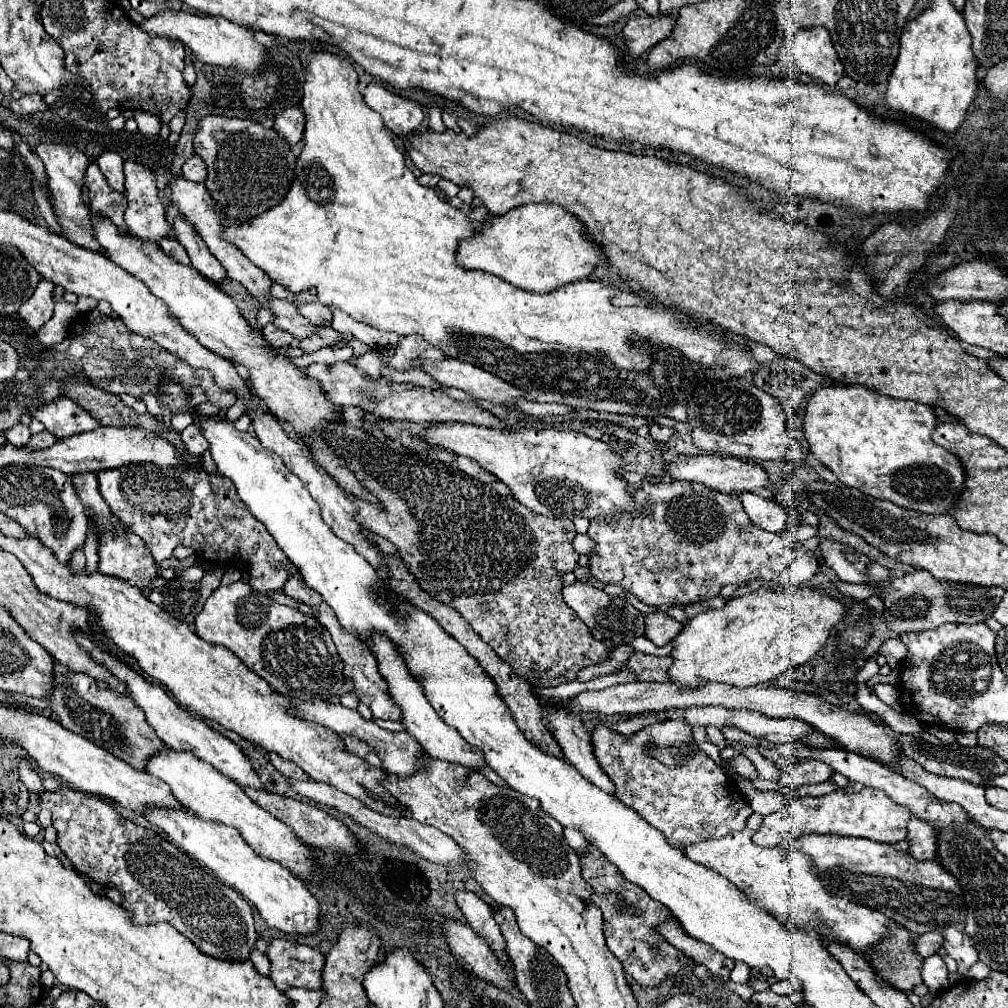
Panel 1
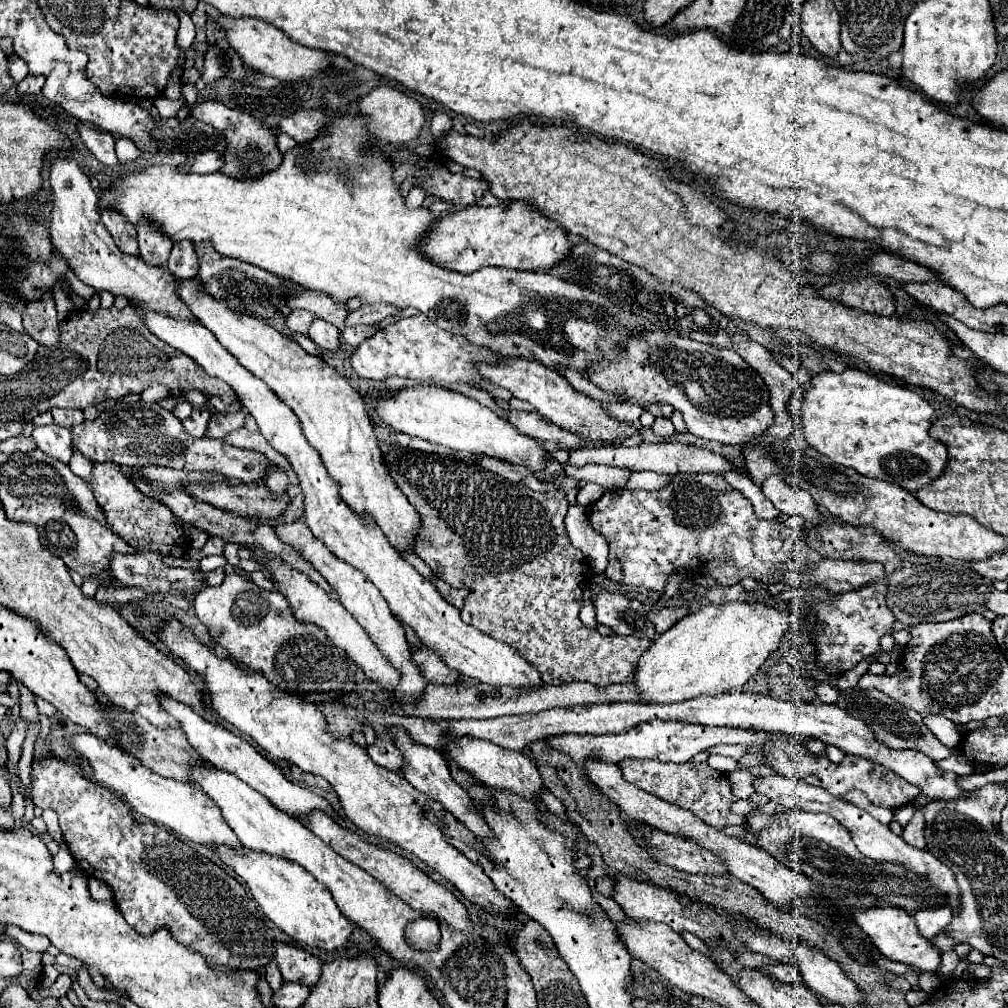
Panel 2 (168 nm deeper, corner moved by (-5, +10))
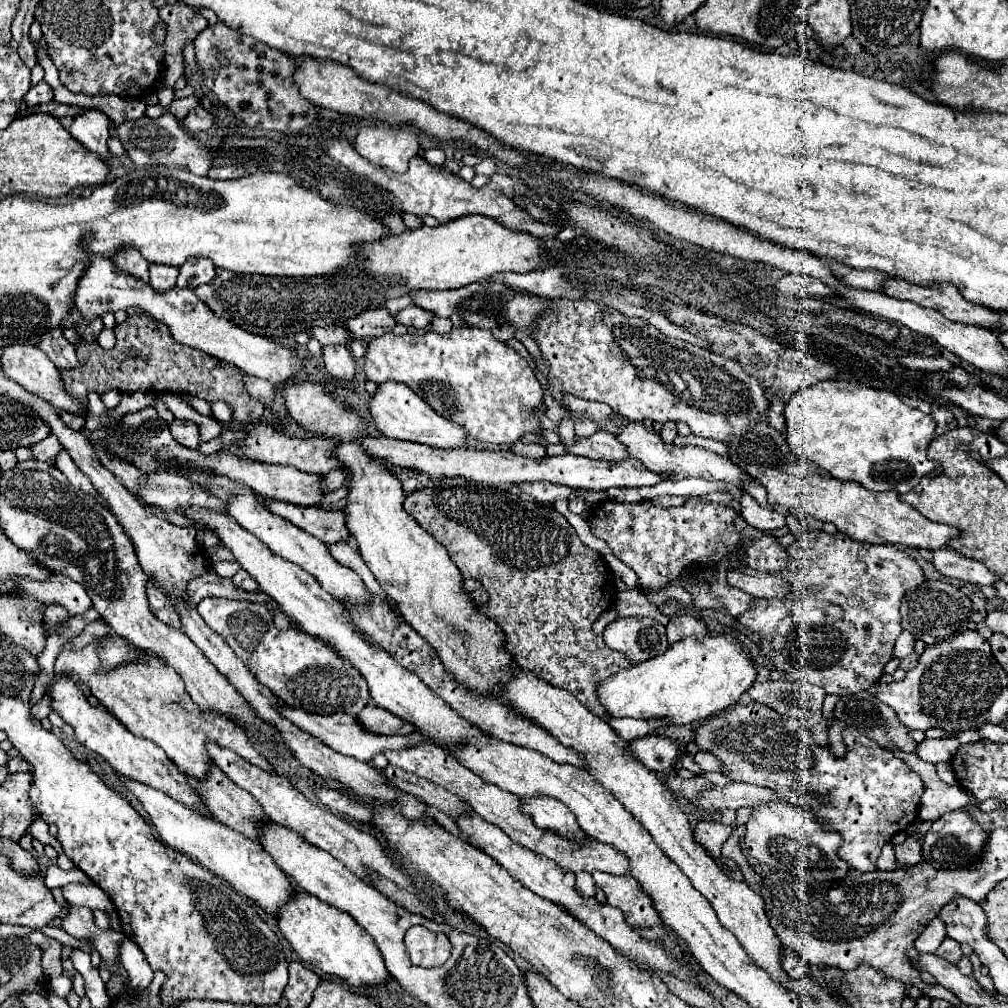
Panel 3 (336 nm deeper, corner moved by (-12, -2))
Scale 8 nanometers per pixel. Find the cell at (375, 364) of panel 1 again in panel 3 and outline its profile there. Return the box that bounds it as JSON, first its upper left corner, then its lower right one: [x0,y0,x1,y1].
[364,326,544,444]

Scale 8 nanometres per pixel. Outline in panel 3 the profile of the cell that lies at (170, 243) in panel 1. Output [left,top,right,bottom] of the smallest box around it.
[176,258,214,290]

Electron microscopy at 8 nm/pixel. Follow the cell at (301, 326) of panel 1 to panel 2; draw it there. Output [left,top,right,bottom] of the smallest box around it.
[309,320,341,352]

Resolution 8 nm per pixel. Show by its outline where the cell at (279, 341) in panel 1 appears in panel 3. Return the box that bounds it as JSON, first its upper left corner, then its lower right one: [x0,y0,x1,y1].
[310,324,348,346]

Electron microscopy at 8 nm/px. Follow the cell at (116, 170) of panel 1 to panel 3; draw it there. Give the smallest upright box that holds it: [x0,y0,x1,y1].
[70,112,110,158]

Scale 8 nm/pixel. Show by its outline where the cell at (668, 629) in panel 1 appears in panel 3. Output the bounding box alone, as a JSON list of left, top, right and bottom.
[666,616,708,644]

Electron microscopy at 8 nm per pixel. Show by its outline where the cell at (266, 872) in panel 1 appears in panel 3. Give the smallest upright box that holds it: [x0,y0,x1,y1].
[276,892,390,988]

